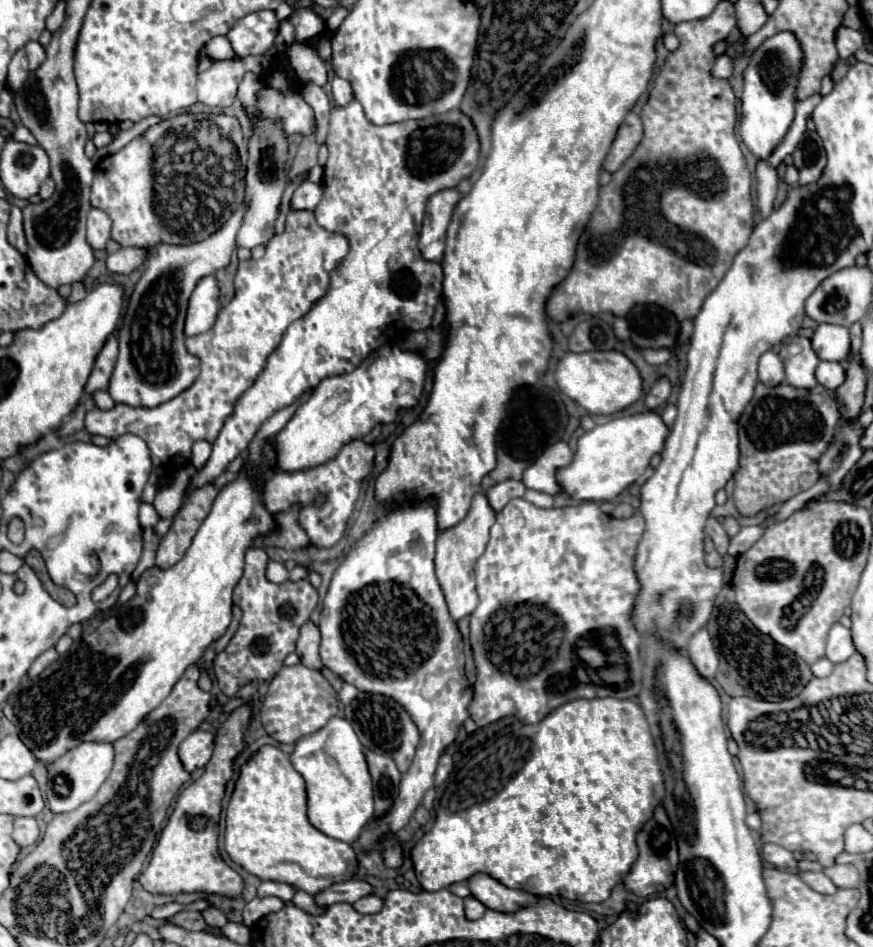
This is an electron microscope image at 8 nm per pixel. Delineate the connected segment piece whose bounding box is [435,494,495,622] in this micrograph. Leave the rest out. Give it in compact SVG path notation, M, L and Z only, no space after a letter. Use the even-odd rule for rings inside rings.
M477 494L473 498L471 510L463 518L463 522L459 522L459 526L455 526L451 530L441 532L437 538L435 574L437 574L439 586L445 594L445 602L447 602L447 608L449 608L453 622L459 622L461 618L469 616L477 608L477 588L475 588L473 566L489 542L489 528L493 524L495 524L495 512L491 510L485 494Z

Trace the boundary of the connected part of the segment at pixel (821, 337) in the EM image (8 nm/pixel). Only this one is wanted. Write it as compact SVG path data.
M819 324L811 338L811 346L819 360L841 362L849 356L849 330L843 326Z

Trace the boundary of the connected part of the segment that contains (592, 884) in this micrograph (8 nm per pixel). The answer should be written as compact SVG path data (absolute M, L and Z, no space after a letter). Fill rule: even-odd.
M617 698L573 700L573 702L567 702L567 704L551 710L541 722L531 724L531 726L525 724L525 726L521 726L521 730L501 736L491 746L487 746L477 756L473 756L455 774L455 778L447 784L447 788L439 800L439 808L435 812L435 824L413 846L411 862L413 862L419 884L427 892L437 892L437 890L449 888L455 882L469 880L477 872L485 872L491 878L505 884L507 888L523 888L523 890L535 892L537 896L563 896L563 898L579 900L579 902L603 902L609 898L611 890L625 878L631 864L635 862L635 858L637 858L635 834L641 830L643 822L647 822L647 818L651 818L653 808L663 800L663 794L665 794L663 774L659 770L657 750L653 744L653 736L649 734L649 724L645 720L641 706L633 700L617 700Z

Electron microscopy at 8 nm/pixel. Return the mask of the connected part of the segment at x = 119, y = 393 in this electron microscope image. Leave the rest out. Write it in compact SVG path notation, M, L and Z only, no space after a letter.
M239 208L211 238L191 246L159 244L149 250L145 272L135 284L129 306L119 328L119 358L109 380L109 394L115 402L127 406L159 406L175 394L181 394L199 376L199 360L187 354L183 346L183 322L189 296L195 284L229 264L235 250L235 234L241 226L243 208Z

